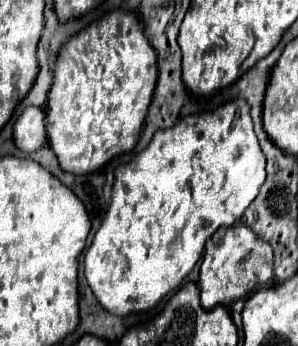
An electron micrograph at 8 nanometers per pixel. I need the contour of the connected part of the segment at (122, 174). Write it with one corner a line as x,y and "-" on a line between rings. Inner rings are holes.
236,99
236,101
228,101
226,105
218,107
216,111
200,113
200,115
188,115
188,117
180,119
174,127
156,133
156,137
150,141
150,145
142,153
138,153
130,163
120,165
116,169
114,185
112,185
112,203
110,203
110,209
108,209
102,225
100,225
100,229
96,231
96,235
92,239
92,245
88,247
88,251
84,255
84,275
88,279
90,289
94,291
96,299
100,301
100,305
104,309
108,309
110,313
120,315
120,317
126,317
130,313
140,313
140,311
154,309
170,291
180,287
184,277
194,269
194,265
198,263
198,259
204,253
204,245
206,245
208,237
212,237
212,233
218,227
232,225
232,223
236,223
242,217
244,209
258,195
264,179
266,179
266,159
264,159
264,153
260,151
260,145
258,145
258,139
256,139
256,133
254,133
254,127
252,127
252,119
250,119
250,109
248,109
246,101

